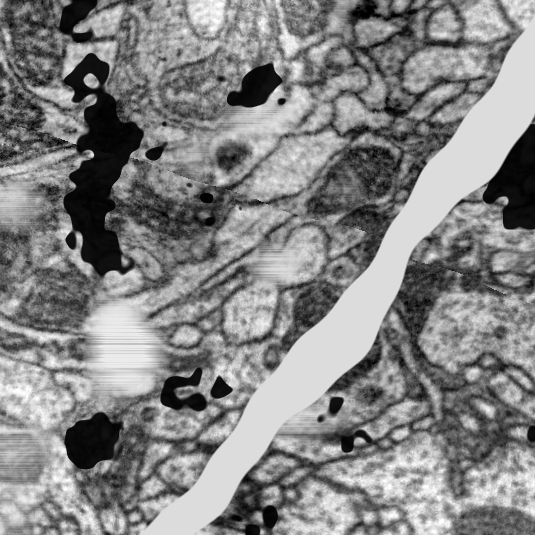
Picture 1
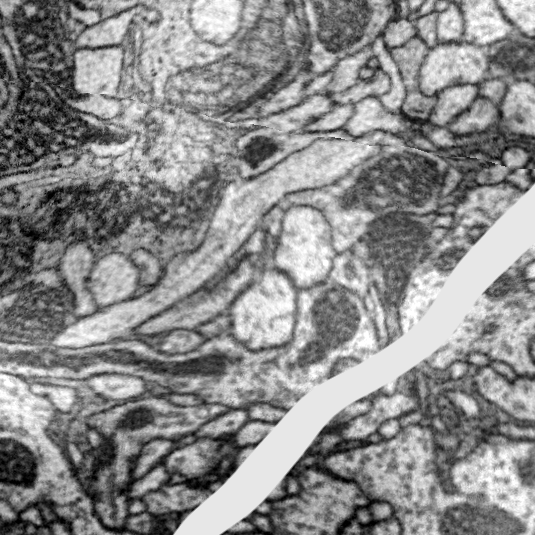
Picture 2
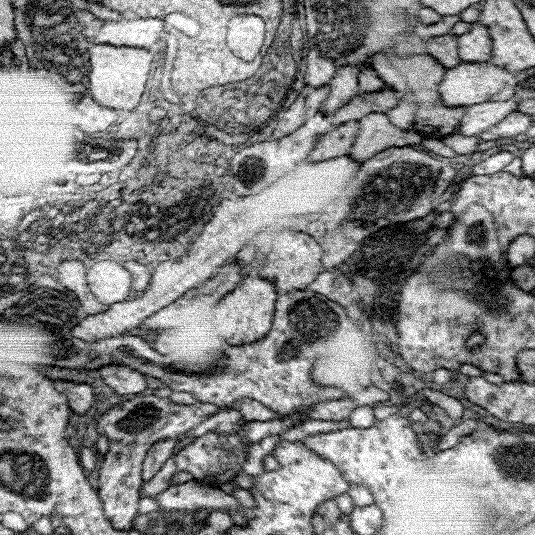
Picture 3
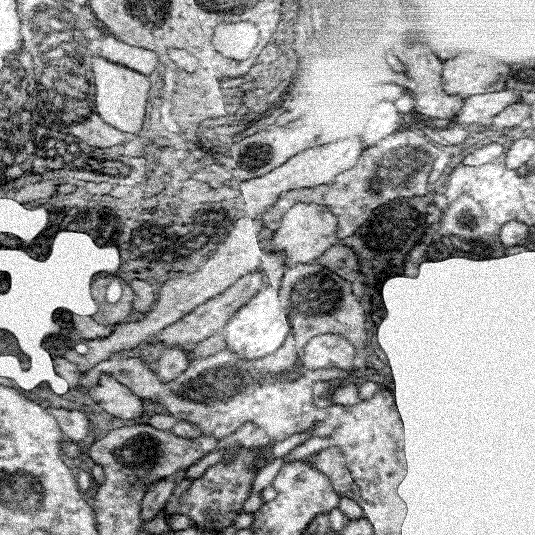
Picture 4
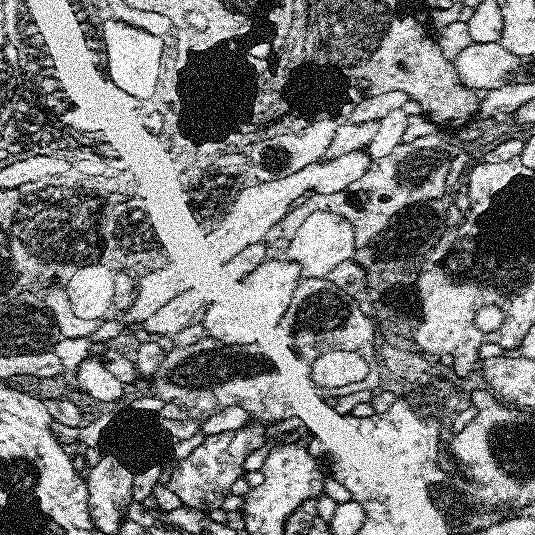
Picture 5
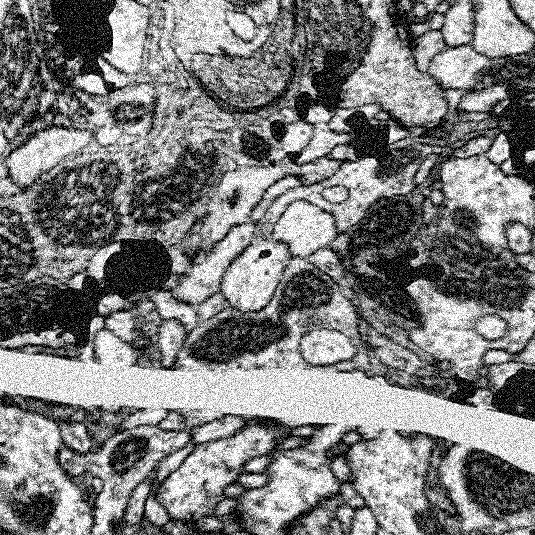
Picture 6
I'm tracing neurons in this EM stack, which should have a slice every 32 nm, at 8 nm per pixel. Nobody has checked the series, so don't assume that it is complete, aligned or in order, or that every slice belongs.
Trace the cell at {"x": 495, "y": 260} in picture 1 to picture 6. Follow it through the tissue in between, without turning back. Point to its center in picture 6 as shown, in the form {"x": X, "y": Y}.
{"x": 518, "y": 238}

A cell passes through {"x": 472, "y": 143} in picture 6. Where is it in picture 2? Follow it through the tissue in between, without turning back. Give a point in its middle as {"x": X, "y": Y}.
{"x": 498, "y": 173}

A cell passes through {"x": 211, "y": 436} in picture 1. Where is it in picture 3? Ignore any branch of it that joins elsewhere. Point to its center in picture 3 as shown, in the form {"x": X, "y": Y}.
{"x": 223, "y": 422}

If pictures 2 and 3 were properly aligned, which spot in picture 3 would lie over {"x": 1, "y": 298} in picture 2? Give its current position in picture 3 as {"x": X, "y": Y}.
{"x": 9, "y": 295}

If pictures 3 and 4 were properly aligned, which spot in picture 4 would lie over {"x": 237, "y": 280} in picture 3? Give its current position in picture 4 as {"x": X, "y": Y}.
{"x": 254, "y": 294}

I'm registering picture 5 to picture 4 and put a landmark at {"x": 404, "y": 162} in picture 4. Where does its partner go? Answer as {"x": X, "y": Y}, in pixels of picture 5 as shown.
{"x": 420, "y": 167}

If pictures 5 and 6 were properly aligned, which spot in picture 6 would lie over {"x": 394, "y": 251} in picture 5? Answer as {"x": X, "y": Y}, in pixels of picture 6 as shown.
{"x": 372, "y": 243}

